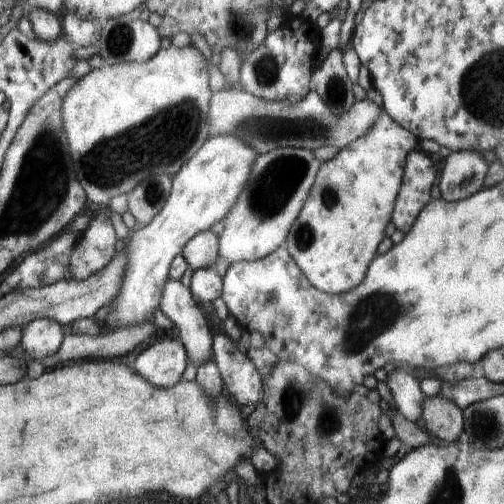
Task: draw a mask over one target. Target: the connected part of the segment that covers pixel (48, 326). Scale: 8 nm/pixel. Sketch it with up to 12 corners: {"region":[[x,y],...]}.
{"region":[[52,318],[23,328],[20,348],[42,360],[60,350],[62,326]]}

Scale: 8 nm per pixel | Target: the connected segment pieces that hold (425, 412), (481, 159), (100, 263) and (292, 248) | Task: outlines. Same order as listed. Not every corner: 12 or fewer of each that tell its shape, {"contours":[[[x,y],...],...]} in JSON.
{"contours":[[[425,398],[420,423],[443,444],[464,430],[462,409]],[[450,152],[438,186],[444,200],[482,190],[491,156]],[[98,214],[73,254],[74,278],[104,270],[116,254],[110,217]],[[383,110],[320,163],[286,238],[350,292],[384,239],[416,138]]]}

